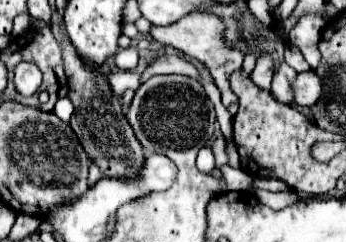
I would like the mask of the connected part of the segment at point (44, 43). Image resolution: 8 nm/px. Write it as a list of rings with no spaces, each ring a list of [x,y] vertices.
[[[44,26],[42,30],[34,30],[30,38],[26,34],[22,36],[22,60],[40,66],[44,74],[44,82],[40,90],[46,90],[50,94],[50,100],[46,104],[40,104],[38,94],[34,94],[34,96],[22,96],[22,100],[18,98],[16,102],[50,112],[56,100],[62,96],[62,90],[66,88],[66,76],[64,76],[64,60],[62,60],[60,44],[56,42],[48,26]]]

